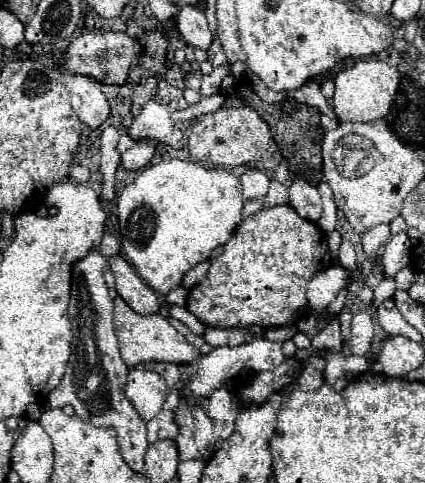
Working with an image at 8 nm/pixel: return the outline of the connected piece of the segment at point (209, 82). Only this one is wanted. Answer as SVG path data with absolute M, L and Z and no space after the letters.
M221 65L221 67L215 67L209 75L201 75L201 89L199 89L199 93L205 95L205 97L217 93L221 81L227 75L231 75L231 65Z

